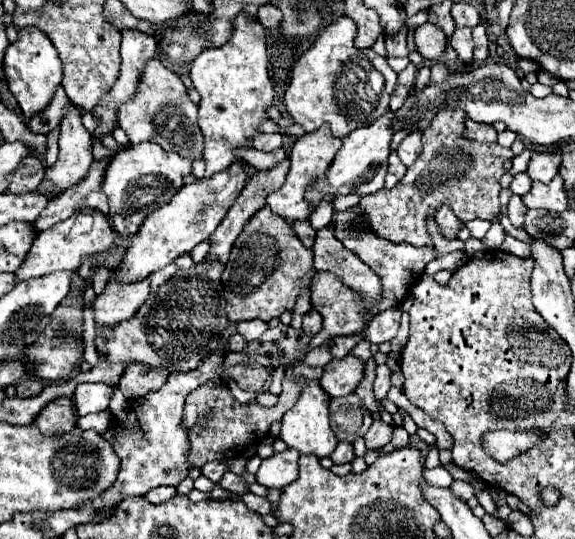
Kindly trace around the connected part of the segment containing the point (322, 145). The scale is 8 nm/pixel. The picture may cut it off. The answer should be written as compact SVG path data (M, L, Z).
M321 126L319 130L313 130L313 132L307 132L303 134L291 148L291 156L289 156L289 162L291 162L291 168L289 168L289 174L287 174L287 180L283 184L281 190L273 192L269 198L267 198L267 206L283 216L287 222L295 222L295 220L307 220L311 210L305 202L305 188L311 184L313 178L325 174L325 170L329 168L329 164L333 162L333 156L337 154L337 150L341 148L341 140L335 138L329 130L329 126Z

